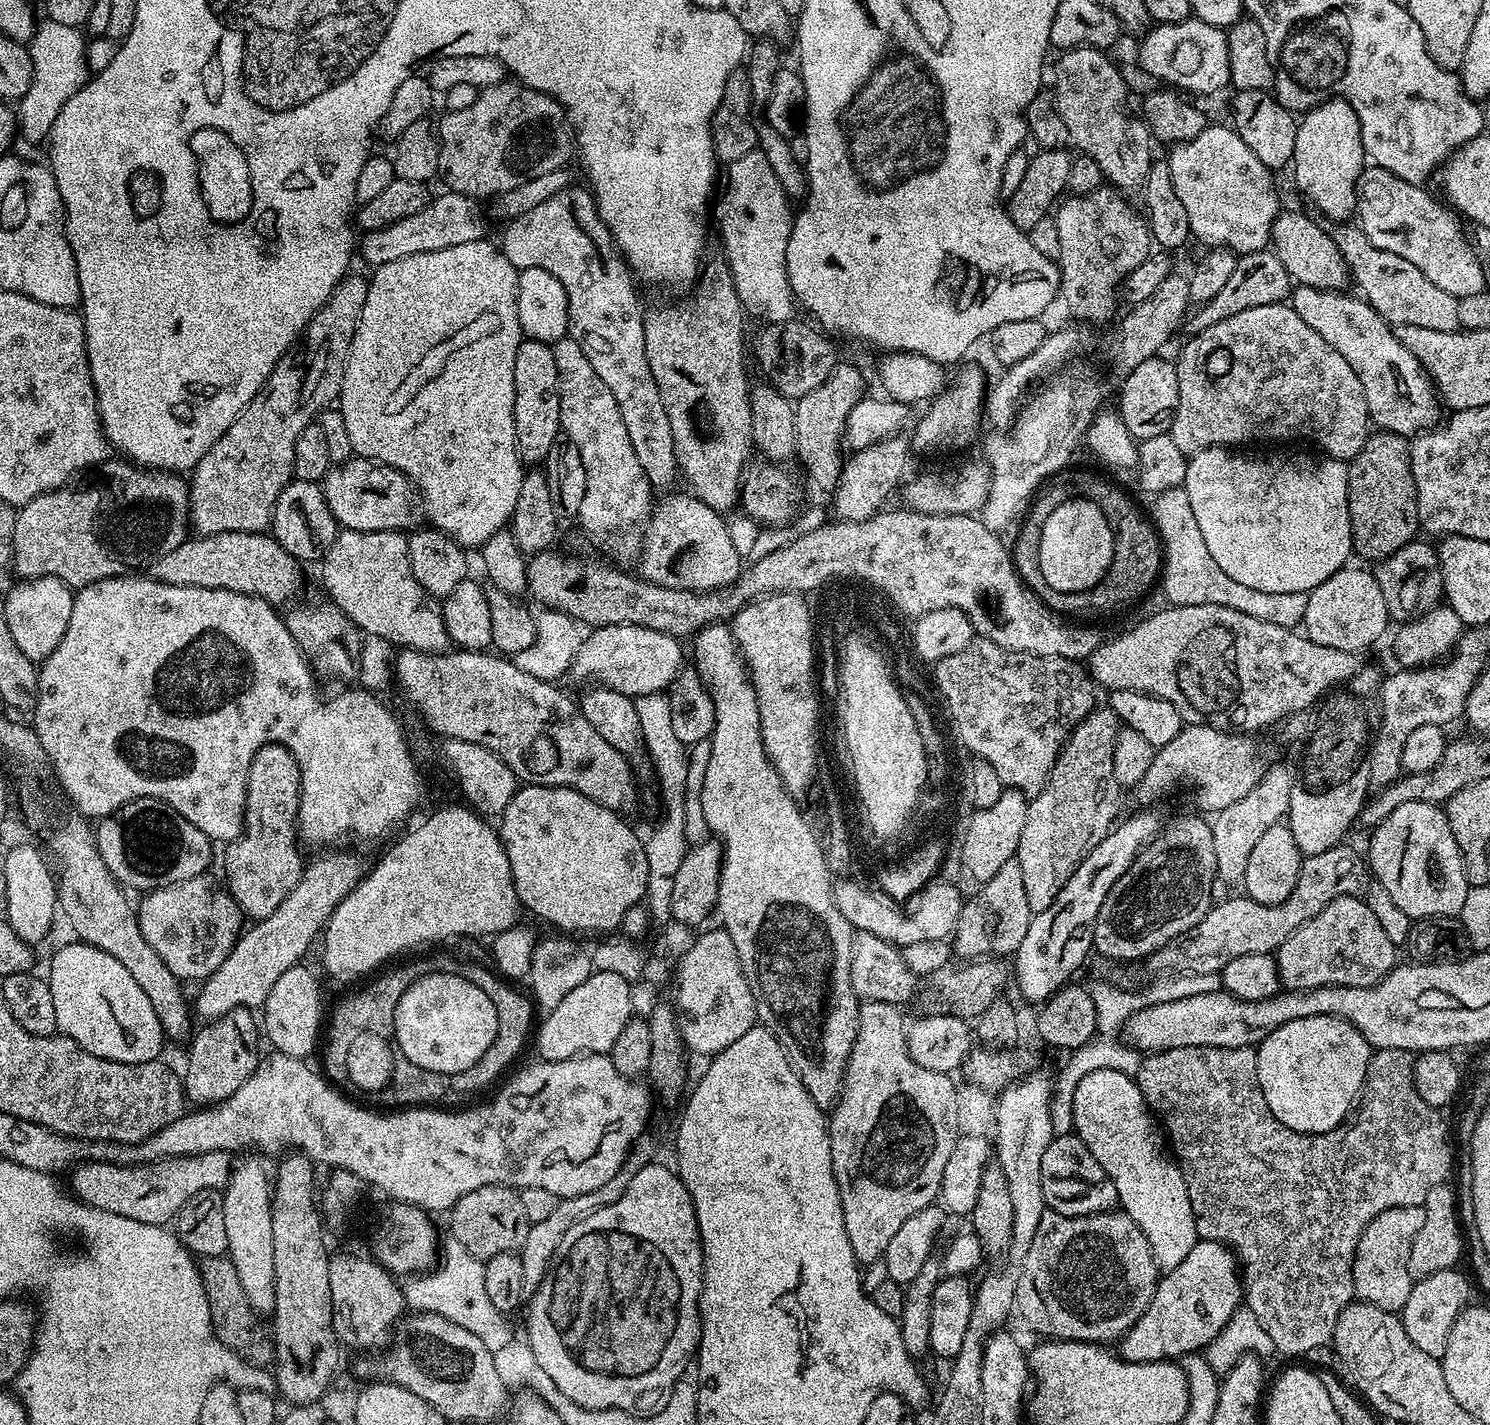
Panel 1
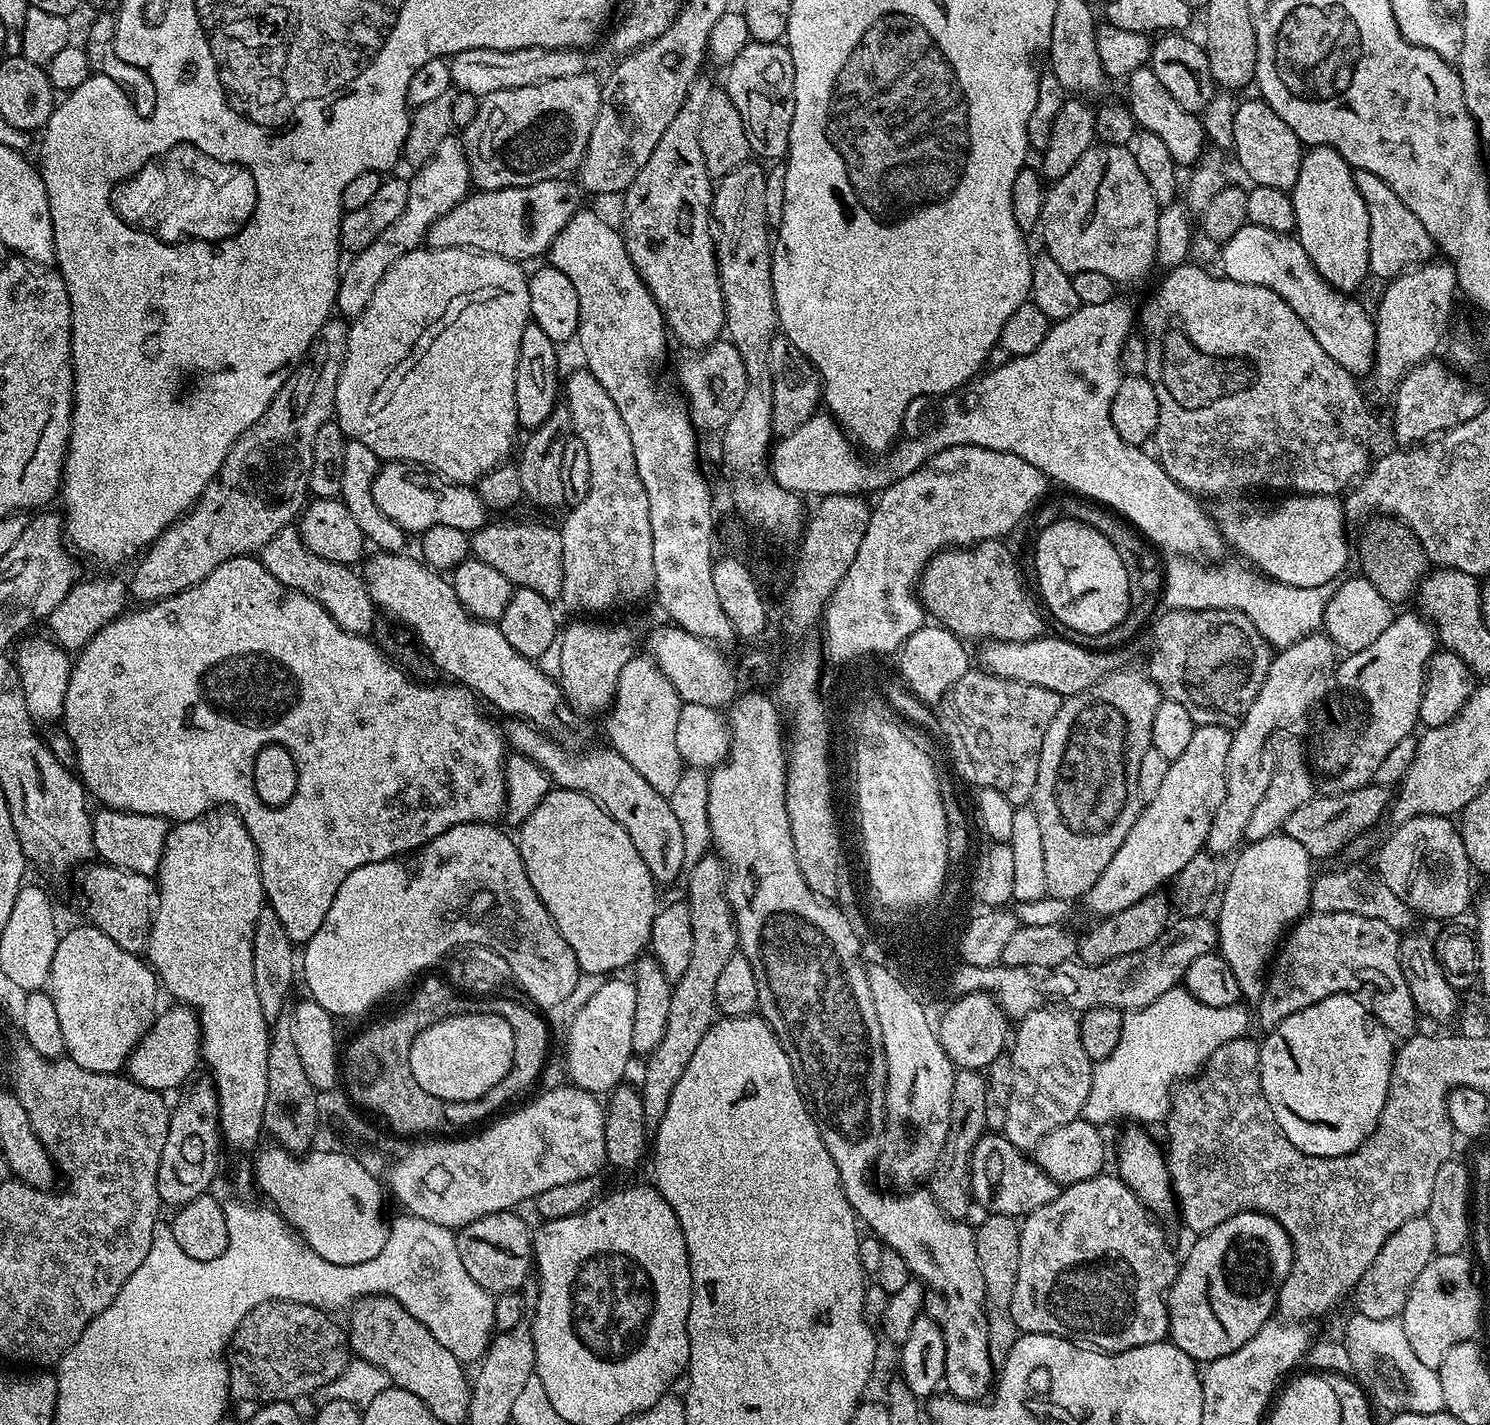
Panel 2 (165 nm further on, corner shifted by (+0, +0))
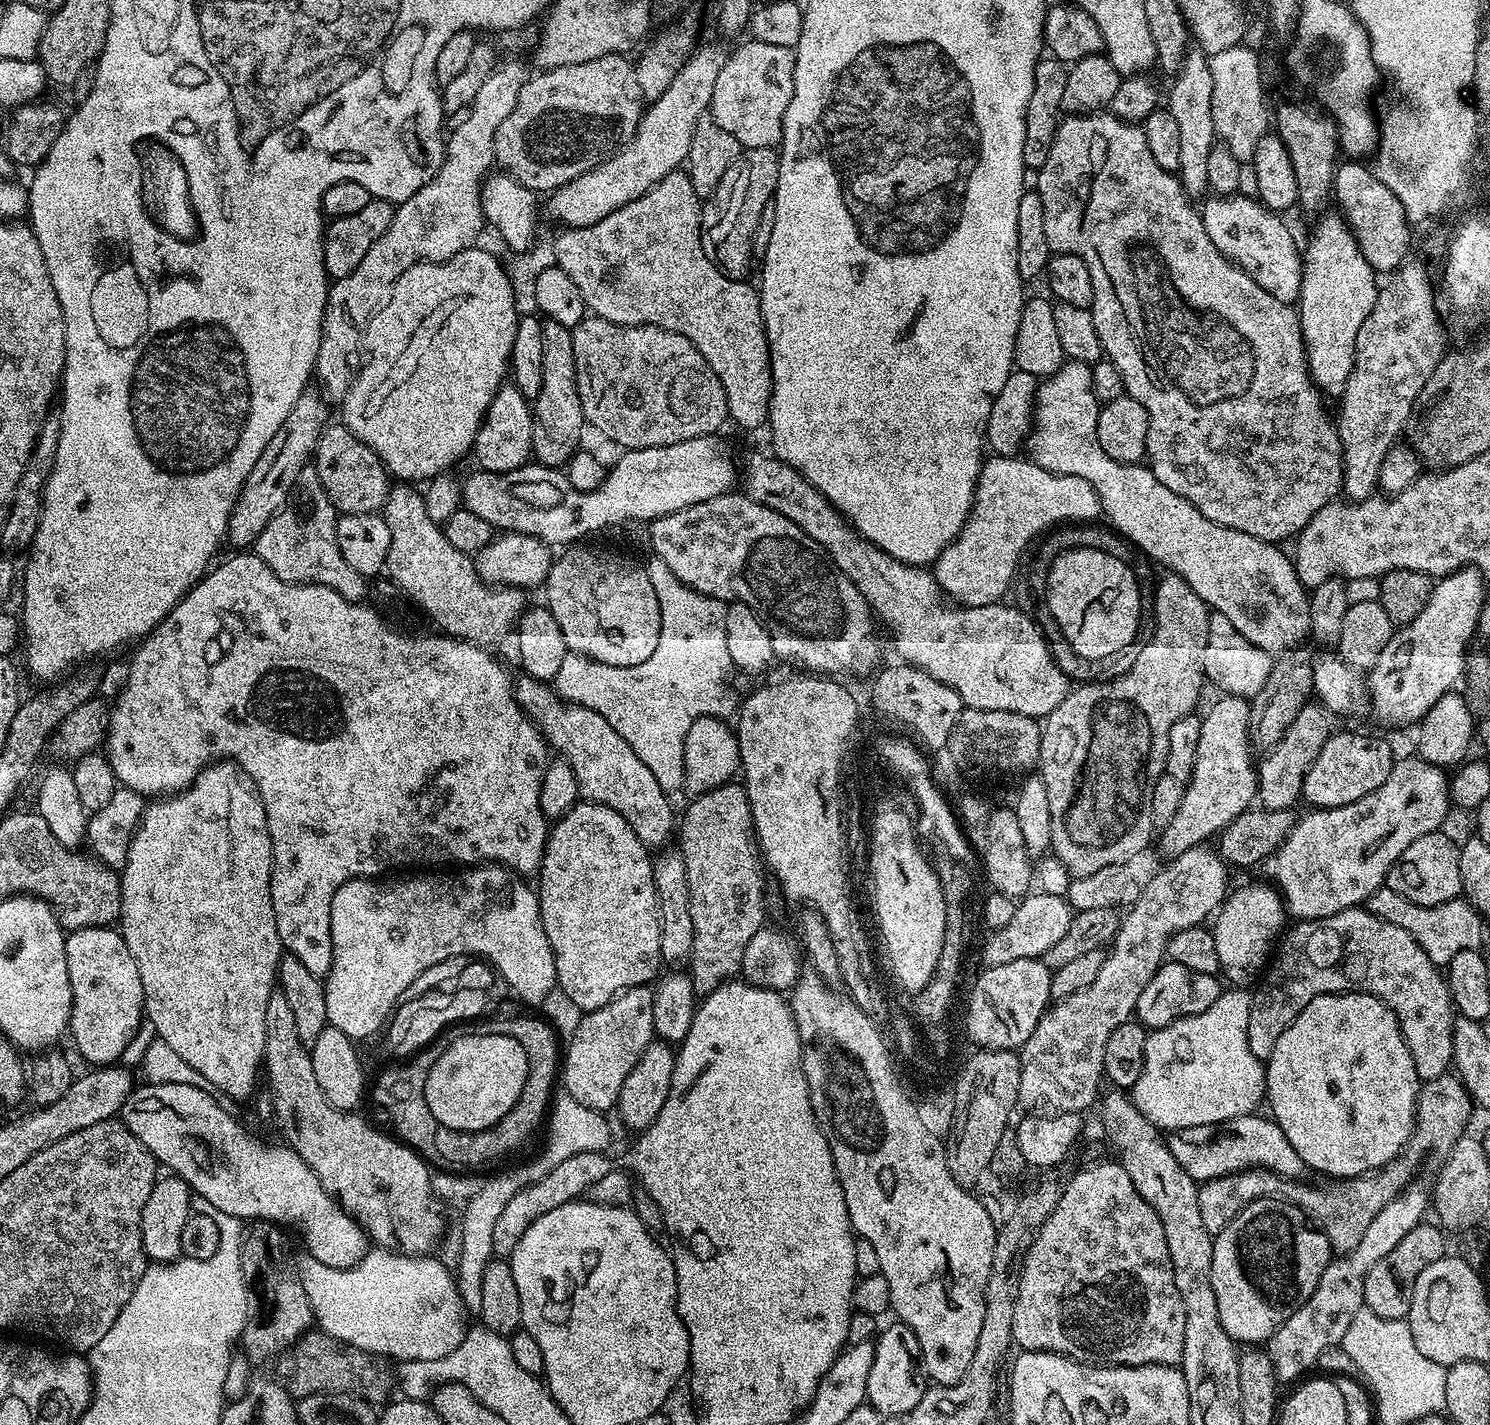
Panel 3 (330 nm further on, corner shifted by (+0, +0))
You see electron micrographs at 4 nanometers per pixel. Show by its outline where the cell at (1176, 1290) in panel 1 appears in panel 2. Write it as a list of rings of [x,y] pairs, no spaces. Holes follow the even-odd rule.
[[[1243,1212],[1238,1214],[1218,1226],[1214,1226],[1214,1230],[1197,1235],[1193,1240],[1196,1241],[1193,1242],[1192,1249],[1188,1252],[1188,1257],[1185,1260],[1183,1257],[1182,1263],[1179,1265],[1176,1281],[1169,1287],[1166,1293],[1168,1301],[1168,1336],[1170,1337],[1170,1342],[1174,1346],[1178,1346],[1178,1350],[1182,1350],[1191,1360],[1209,1362],[1222,1358],[1223,1355],[1231,1354],[1234,1350],[1238,1350],[1240,1346],[1244,1346],[1246,1342],[1250,1341],[1250,1338],[1254,1338],[1255,1334],[1258,1330],[1262,1329],[1265,1323],[1273,1319],[1274,1313],[1278,1308],[1280,1288],[1284,1285],[1284,1279],[1290,1274],[1292,1243],[1286,1234],[1286,1230],[1282,1230],[1280,1223],[1261,1212]]]

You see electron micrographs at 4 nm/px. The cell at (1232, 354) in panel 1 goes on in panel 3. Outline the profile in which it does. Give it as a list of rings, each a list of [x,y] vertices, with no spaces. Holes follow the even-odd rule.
[[[1108,110],[1065,115],[1056,125],[1050,154],[1046,154],[1046,162],[1035,176],[1034,190],[1042,198],[1042,206],[1046,210],[1046,242],[1050,242],[1053,253],[1074,254],[1086,262],[1086,270],[1090,270],[1090,282],[1094,286],[1094,302],[1090,311],[1094,318],[1094,330],[1098,330],[1100,345],[1104,347],[1104,356],[1112,360],[1114,366],[1118,366],[1125,393],[1146,406],[1146,464],[1151,468],[1154,478],[1158,478],[1166,490],[1174,490],[1174,494],[1186,498],[1186,502],[1210,518],[1210,522],[1218,522],[1218,526],[1242,530],[1242,534],[1250,534],[1259,540],[1291,541],[1294,536],[1292,524],[1308,524],[1322,506],[1333,503],[1343,489],[1344,478],[1343,446],[1339,430],[1333,417],[1328,417],[1324,409],[1325,397],[1308,372],[1308,356],[1304,352],[1299,311],[1291,304],[1278,302],[1274,294],[1266,294],[1266,290],[1262,290],[1262,286],[1258,286],[1250,274],[1227,260],[1218,246],[1210,242],[1203,215],[1184,193],[1179,175],[1158,166],[1154,154],[1150,154],[1150,146],[1146,146],[1146,134],[1140,124],[1128,124]],[[1064,223],[1075,223],[1074,233],[1068,233]]]

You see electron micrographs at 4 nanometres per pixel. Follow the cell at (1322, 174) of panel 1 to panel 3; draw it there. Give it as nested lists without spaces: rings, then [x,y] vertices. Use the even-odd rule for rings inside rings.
[[[1323,216],[1319,217],[1308,245],[1305,243],[1302,248],[1304,273],[1300,279],[1298,311],[1312,381],[1325,397],[1340,398],[1354,370],[1358,330],[1362,330],[1362,322],[1370,318],[1370,310],[1376,305],[1378,276],[1370,262],[1362,258],[1362,250],[1358,250],[1358,242],[1344,217]]]

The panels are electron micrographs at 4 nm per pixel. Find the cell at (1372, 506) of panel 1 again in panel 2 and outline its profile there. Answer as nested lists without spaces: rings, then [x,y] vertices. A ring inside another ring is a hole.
[[[1376,514],[1364,526],[1360,532],[1359,571],[1370,582],[1370,586],[1374,586],[1374,590],[1386,598],[1386,602],[1394,606],[1400,606],[1407,600],[1409,603],[1415,597],[1420,581],[1430,571],[1430,561],[1422,550],[1422,542],[1418,542],[1412,530],[1395,516]]]

